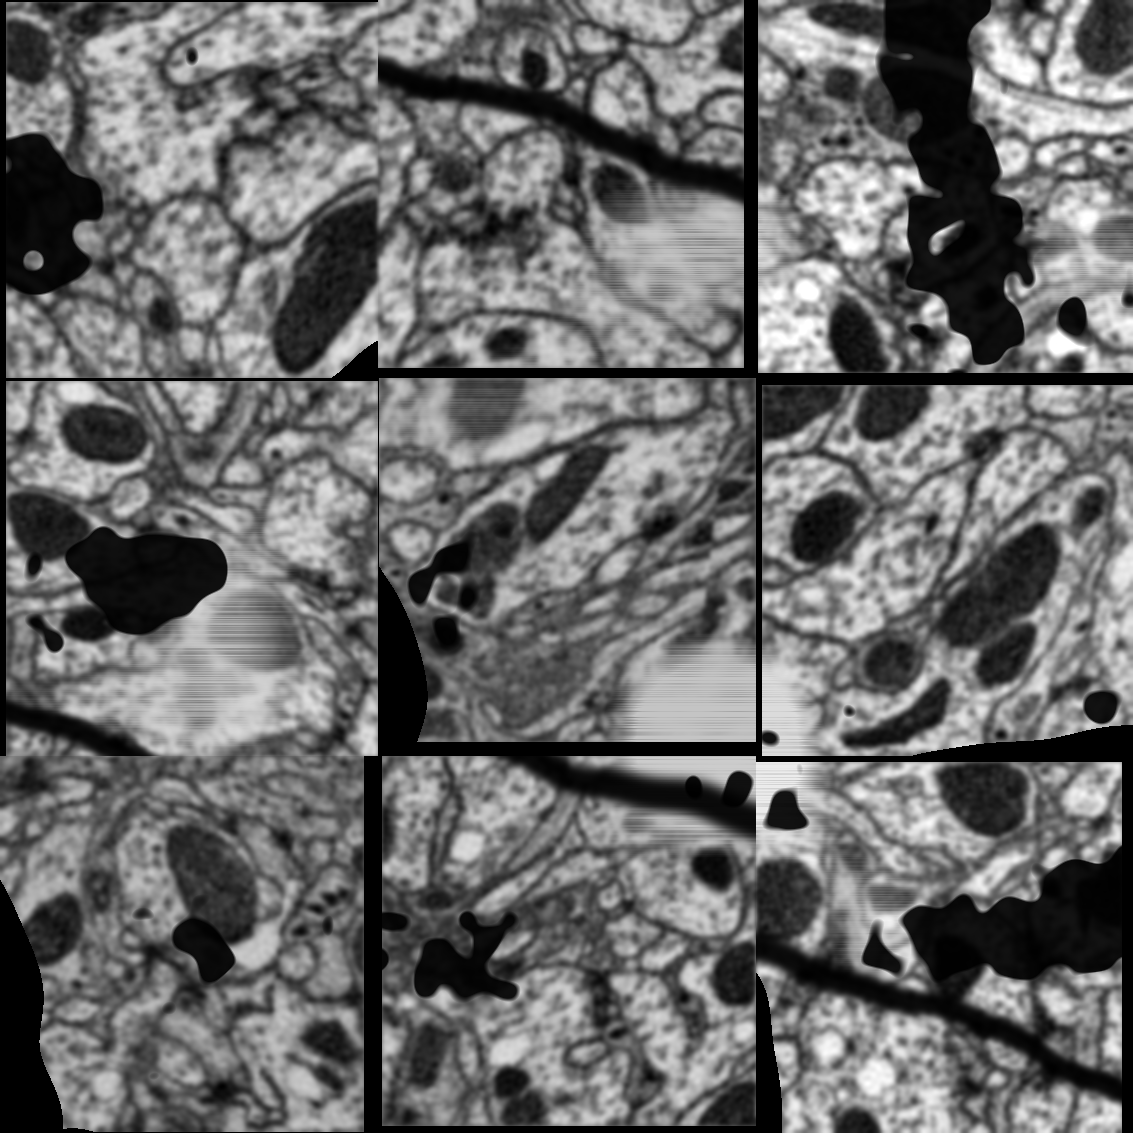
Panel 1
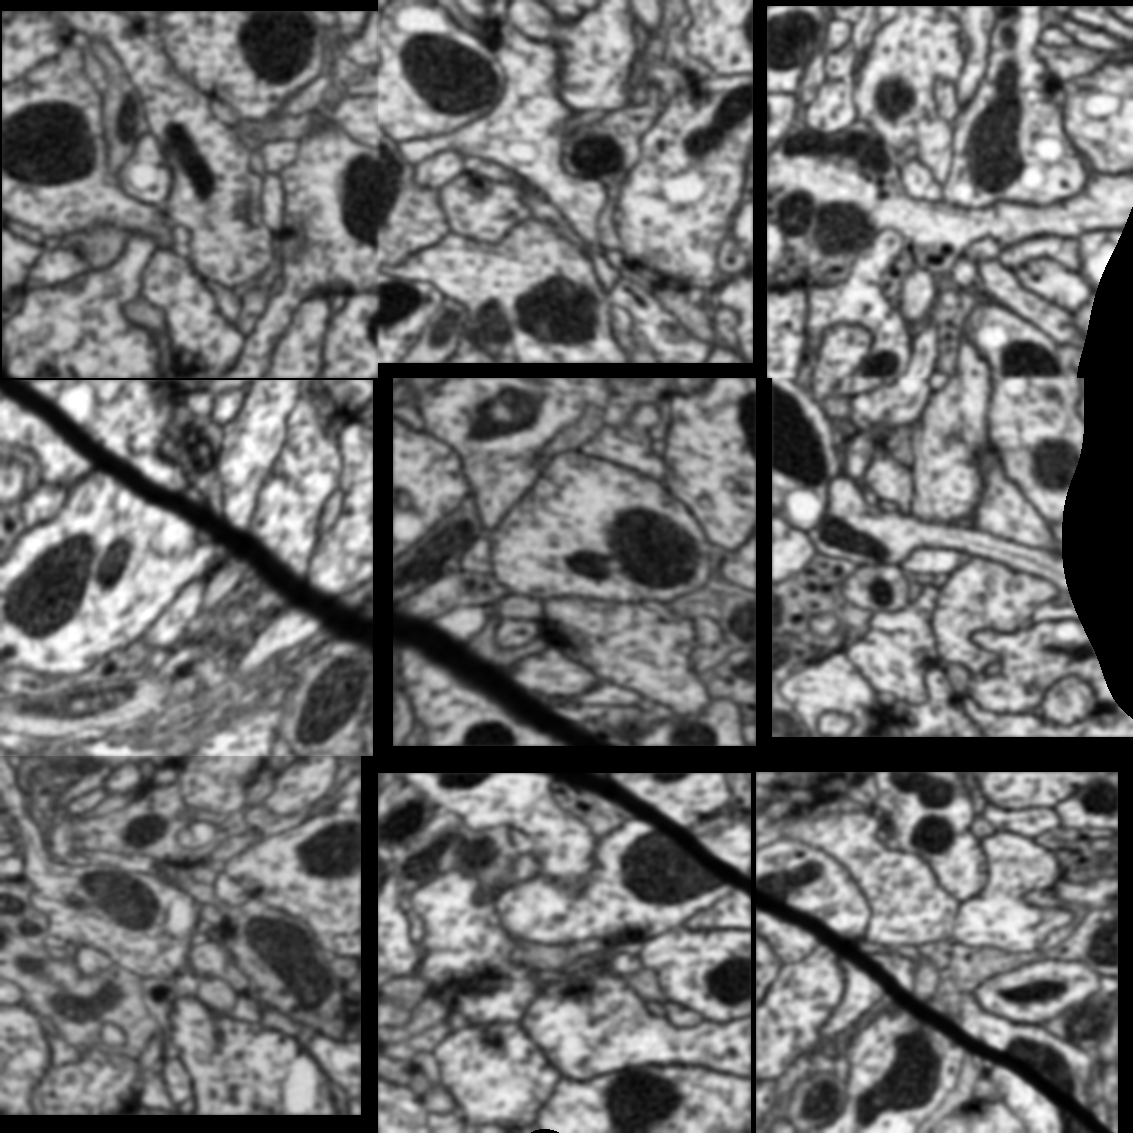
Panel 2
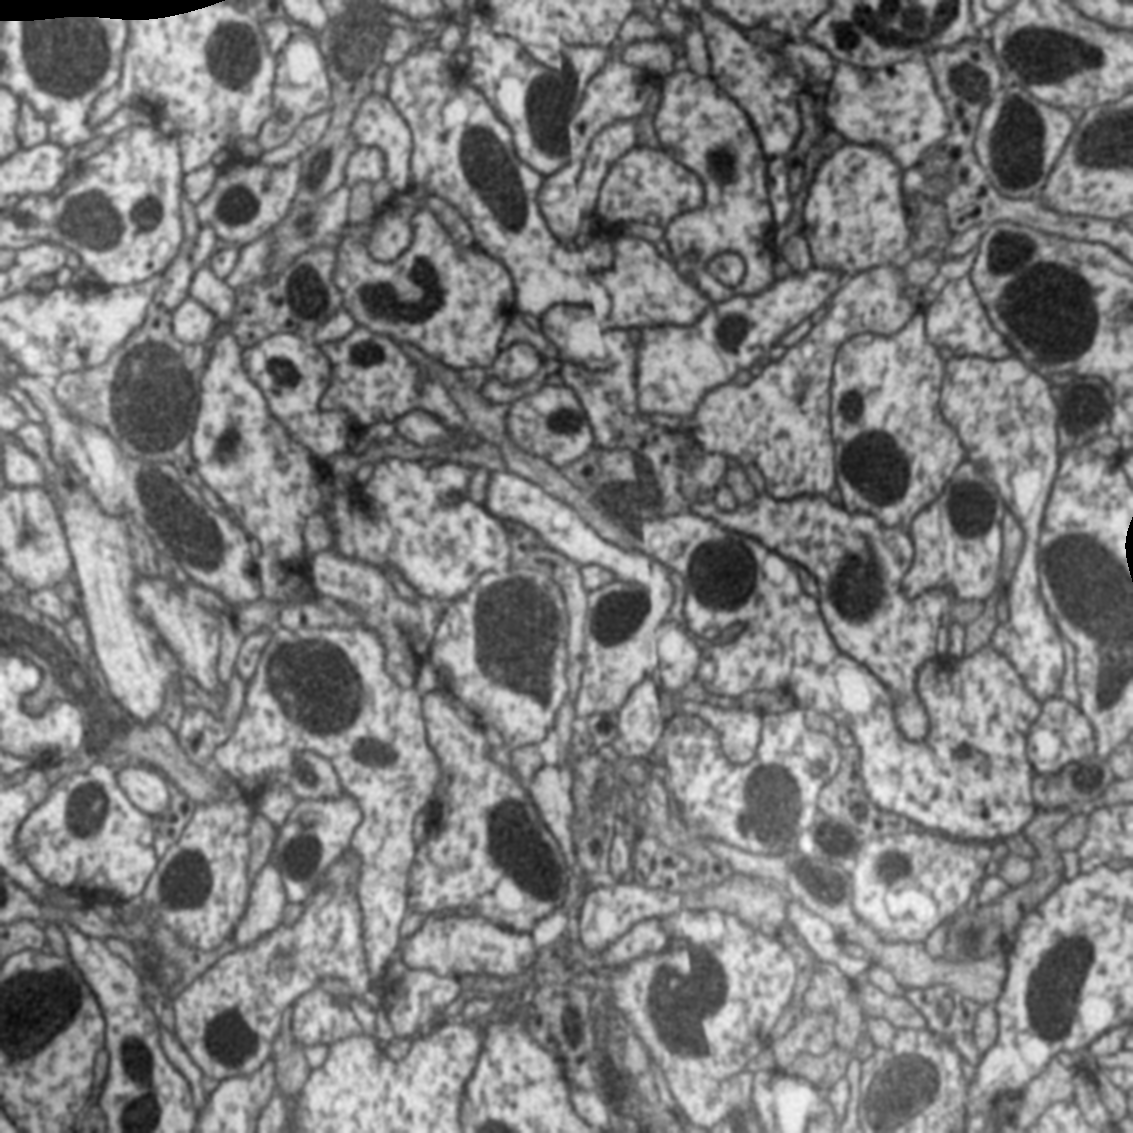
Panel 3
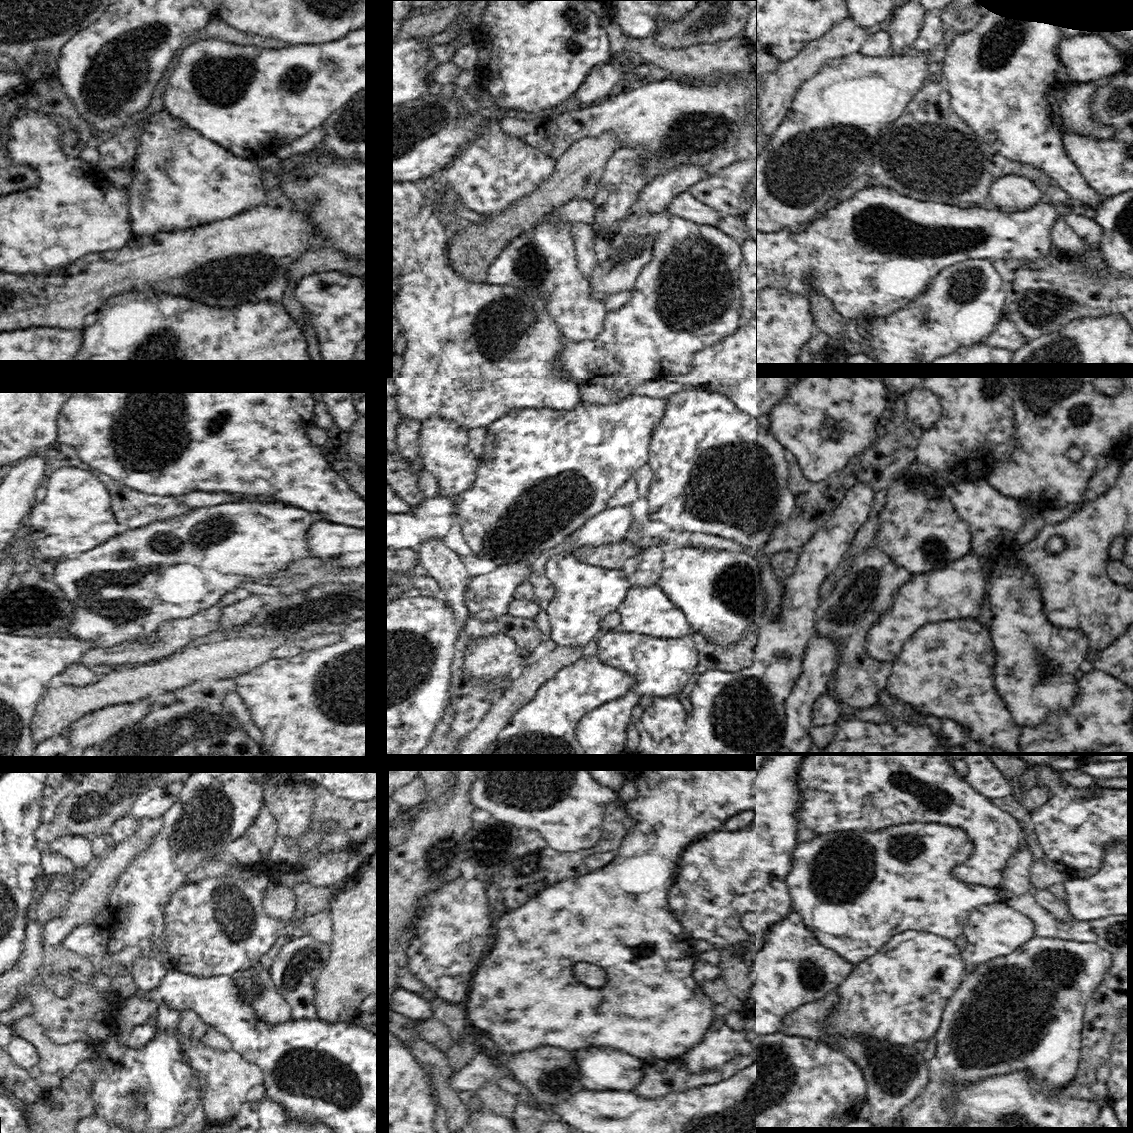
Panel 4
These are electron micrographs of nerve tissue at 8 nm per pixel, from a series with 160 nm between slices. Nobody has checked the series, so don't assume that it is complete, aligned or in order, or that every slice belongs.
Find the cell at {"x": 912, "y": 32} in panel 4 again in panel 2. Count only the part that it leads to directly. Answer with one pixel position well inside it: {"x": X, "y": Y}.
{"x": 842, "y": 63}

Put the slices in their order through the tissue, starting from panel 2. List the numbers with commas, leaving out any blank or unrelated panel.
2, 1, 3, 4

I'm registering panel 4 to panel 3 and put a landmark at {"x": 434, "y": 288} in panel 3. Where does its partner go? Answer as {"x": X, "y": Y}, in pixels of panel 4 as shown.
{"x": 1067, "y": 432}

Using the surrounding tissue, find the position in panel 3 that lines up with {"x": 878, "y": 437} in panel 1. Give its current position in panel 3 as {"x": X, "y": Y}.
{"x": 905, "y": 475}

